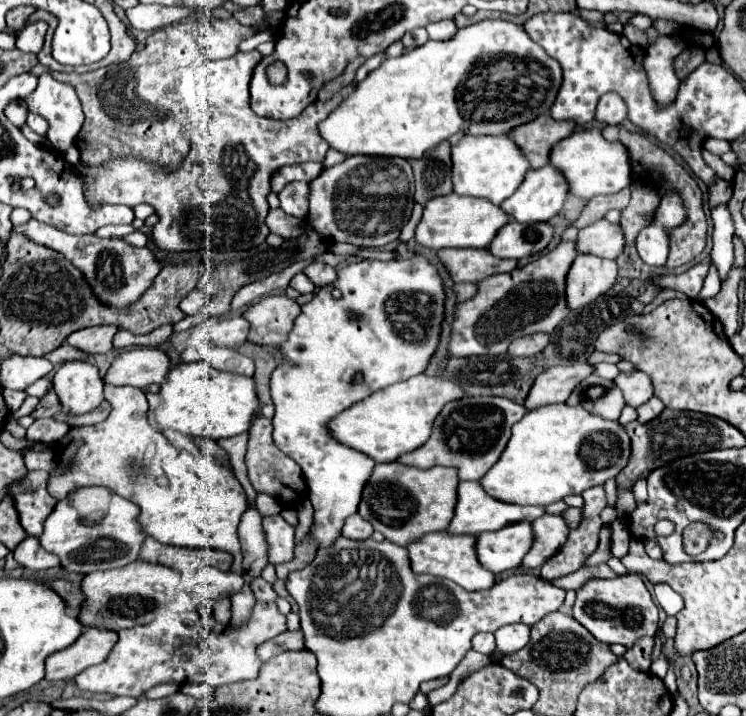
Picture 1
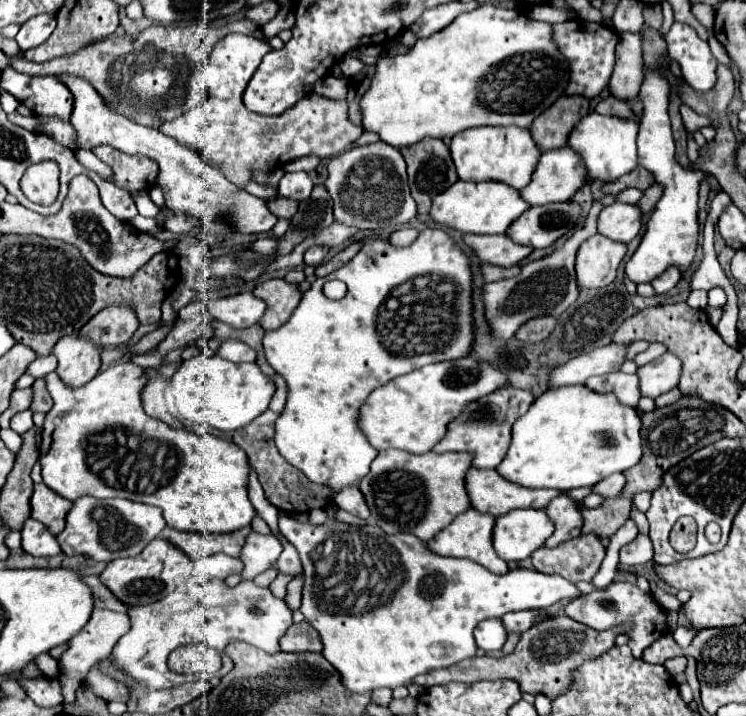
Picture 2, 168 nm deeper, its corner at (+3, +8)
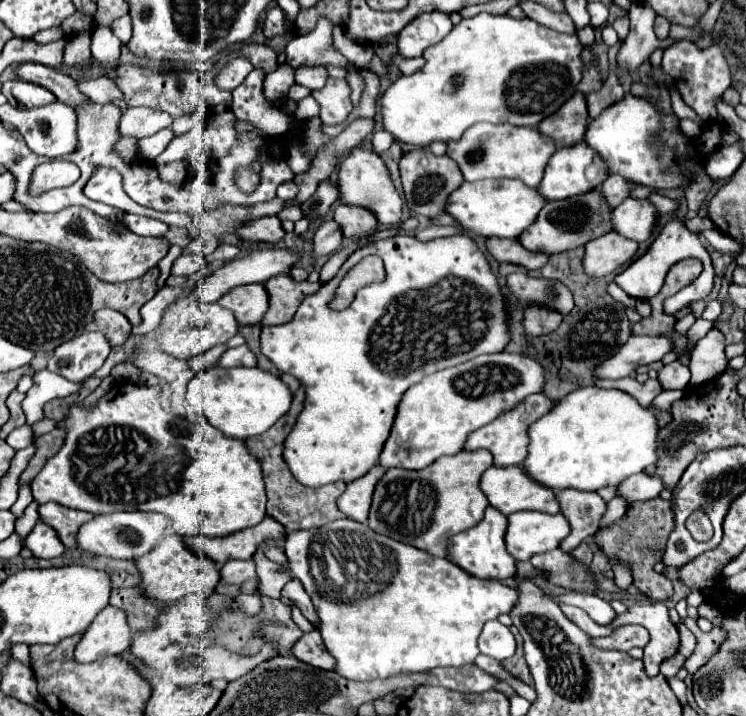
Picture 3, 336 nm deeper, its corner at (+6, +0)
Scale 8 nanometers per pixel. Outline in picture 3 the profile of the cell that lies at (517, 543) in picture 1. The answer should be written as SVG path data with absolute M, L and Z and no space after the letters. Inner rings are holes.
M518 511L508 515L508 531L504 537L506 551L516 561L528 561L532 555L556 549L568 533L568 521L564 521L560 513Z

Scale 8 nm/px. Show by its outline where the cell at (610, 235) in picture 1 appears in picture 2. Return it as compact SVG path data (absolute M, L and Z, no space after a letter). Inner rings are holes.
M615 201L599 215L599 233L615 241L629 243L641 231L641 209L637 205Z

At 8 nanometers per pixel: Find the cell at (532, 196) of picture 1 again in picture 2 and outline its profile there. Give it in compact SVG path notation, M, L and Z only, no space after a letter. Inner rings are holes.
M561 147L561 149L553 149L553 151L547 151L541 155L539 165L533 173L533 179L527 187L521 189L521 195L531 207L547 205L547 203L571 199L585 183L587 183L587 167L585 167L581 155L571 147Z

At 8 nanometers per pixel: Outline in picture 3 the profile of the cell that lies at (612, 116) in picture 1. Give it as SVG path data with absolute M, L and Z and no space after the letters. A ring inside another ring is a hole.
M632 3L630 7L630 33L622 41L618 53L616 53L616 67L620 71L632 73L638 71L652 55L656 47L667 49L676 42L674 39L658 39L652 31L654 27L654 17L652 7L646 3Z

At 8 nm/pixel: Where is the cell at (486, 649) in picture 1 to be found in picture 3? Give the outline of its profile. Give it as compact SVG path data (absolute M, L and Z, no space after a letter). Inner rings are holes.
M488 621L480 633L478 649L482 655L494 657L498 661L508 659L514 655L516 641L508 627L504 627L500 621Z

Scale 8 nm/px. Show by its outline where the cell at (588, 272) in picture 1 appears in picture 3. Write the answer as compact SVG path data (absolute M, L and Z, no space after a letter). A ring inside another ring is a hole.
M606 233L604 237L588 241L584 245L582 267L588 277L600 279L614 273L636 253L638 243L620 237L618 233Z

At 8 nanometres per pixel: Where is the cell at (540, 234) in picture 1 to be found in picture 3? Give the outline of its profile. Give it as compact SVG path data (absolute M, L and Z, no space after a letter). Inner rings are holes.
M588 191L578 197L570 197L568 201L550 201L544 205L538 219L518 237L520 245L524 245L528 251L538 253L560 253L566 249L576 249L590 239L596 239L610 231L610 209L606 207L604 199L596 191ZM594 217L594 225L590 229L590 221Z

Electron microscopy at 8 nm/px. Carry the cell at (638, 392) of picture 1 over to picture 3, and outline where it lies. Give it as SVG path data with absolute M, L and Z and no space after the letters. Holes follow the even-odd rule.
M680 361L668 363L658 371L658 381L660 385L664 385L664 391L668 389L684 389L690 381L690 371L686 365L682 365Z

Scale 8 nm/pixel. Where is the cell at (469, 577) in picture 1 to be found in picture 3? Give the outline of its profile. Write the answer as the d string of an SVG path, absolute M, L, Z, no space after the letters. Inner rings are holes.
M488 507L482 521L476 527L456 533L448 539L448 561L456 563L458 567L462 567L464 571L480 579L498 579L498 581L510 579L516 573L516 561L506 553L506 547L504 547L506 525L508 525L508 519L496 509Z

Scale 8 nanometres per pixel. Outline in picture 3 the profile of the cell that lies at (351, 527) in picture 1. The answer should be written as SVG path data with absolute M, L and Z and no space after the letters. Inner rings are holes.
M376 465L364 477L346 485L346 491L338 497L336 505L348 519L354 519L358 523L368 521L368 509L370 509L370 501L372 501L370 497L372 497L374 485L382 477L382 473L384 473L384 467Z

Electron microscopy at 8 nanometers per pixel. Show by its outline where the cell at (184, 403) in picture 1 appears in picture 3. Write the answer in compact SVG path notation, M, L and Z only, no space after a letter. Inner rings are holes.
M258 367L246 369L204 369L196 373L186 391L186 403L190 415L204 415L212 427L232 439L248 439L270 429L292 403L292 395L288 387L272 373L262 371Z

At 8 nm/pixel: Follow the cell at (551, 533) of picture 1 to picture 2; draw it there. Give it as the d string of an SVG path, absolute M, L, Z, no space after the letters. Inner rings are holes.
M561 491L549 505L547 505L547 515L555 521L555 533L547 539L545 547L555 547L563 541L575 539L581 535L583 527L583 515L579 511L579 503L573 501L567 491Z

